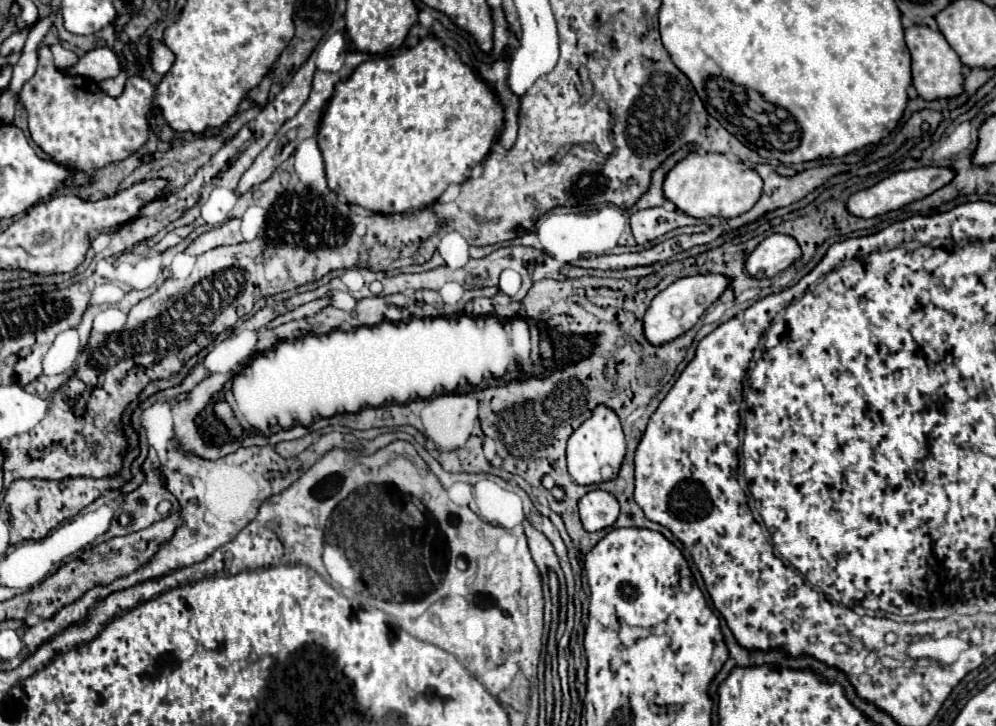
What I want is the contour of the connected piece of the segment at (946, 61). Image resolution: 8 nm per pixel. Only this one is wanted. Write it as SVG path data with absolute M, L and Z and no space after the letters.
M916 25L906 29L906 43L912 53L912 79L914 89L918 95L926 101L934 99L954 99L964 91L964 75L962 75L962 63L956 51L948 45L942 33L932 31L926 25Z

